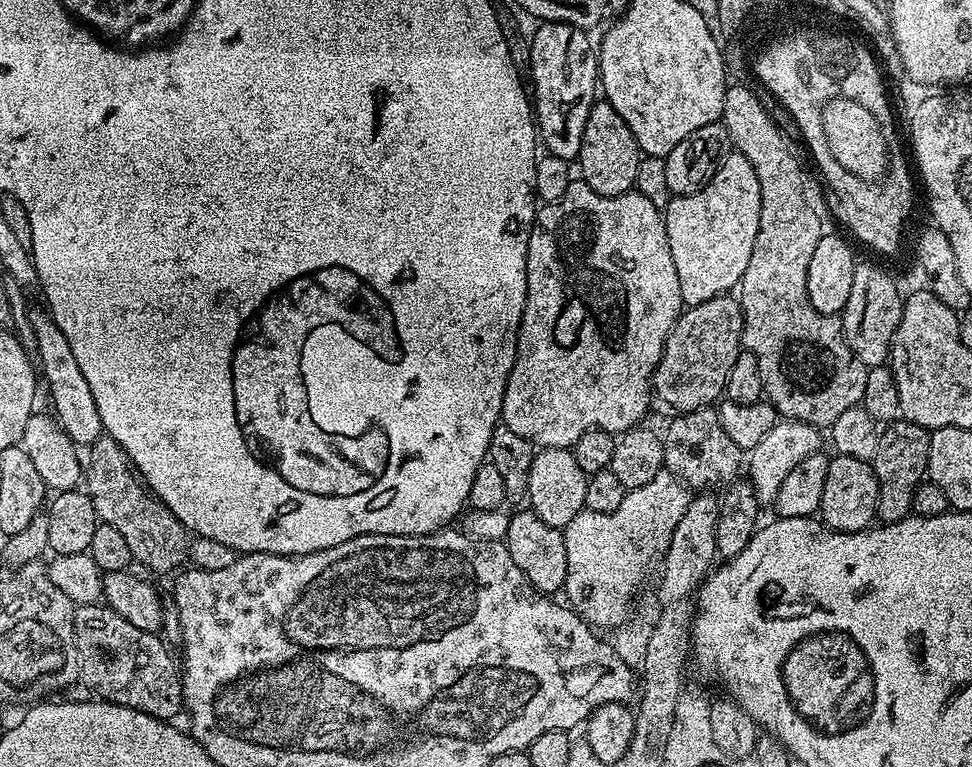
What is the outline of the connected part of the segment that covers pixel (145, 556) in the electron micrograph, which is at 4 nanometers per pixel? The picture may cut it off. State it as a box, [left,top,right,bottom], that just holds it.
[86,434,190,573]

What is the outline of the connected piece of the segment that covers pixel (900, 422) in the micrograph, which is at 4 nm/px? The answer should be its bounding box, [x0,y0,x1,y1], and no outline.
[870,418,929,524]

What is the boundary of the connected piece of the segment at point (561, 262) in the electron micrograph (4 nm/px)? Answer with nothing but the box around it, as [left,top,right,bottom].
[500,179,685,449]

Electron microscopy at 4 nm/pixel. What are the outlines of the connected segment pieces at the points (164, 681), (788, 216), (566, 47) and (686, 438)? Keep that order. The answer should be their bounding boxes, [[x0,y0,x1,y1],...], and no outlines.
[[74,603,184,721],[722,87,868,430],[530,20,598,162],[663,407,745,490]]

